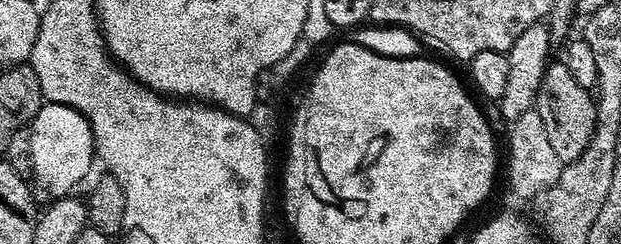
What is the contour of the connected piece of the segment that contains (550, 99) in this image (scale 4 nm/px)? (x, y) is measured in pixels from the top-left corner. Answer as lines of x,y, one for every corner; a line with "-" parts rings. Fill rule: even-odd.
563,62
550,63
537,95
535,111
543,118
543,127
547,130
547,139
559,154
562,165
577,160
587,150
591,138
597,129
597,101
594,93
575,82
571,70

